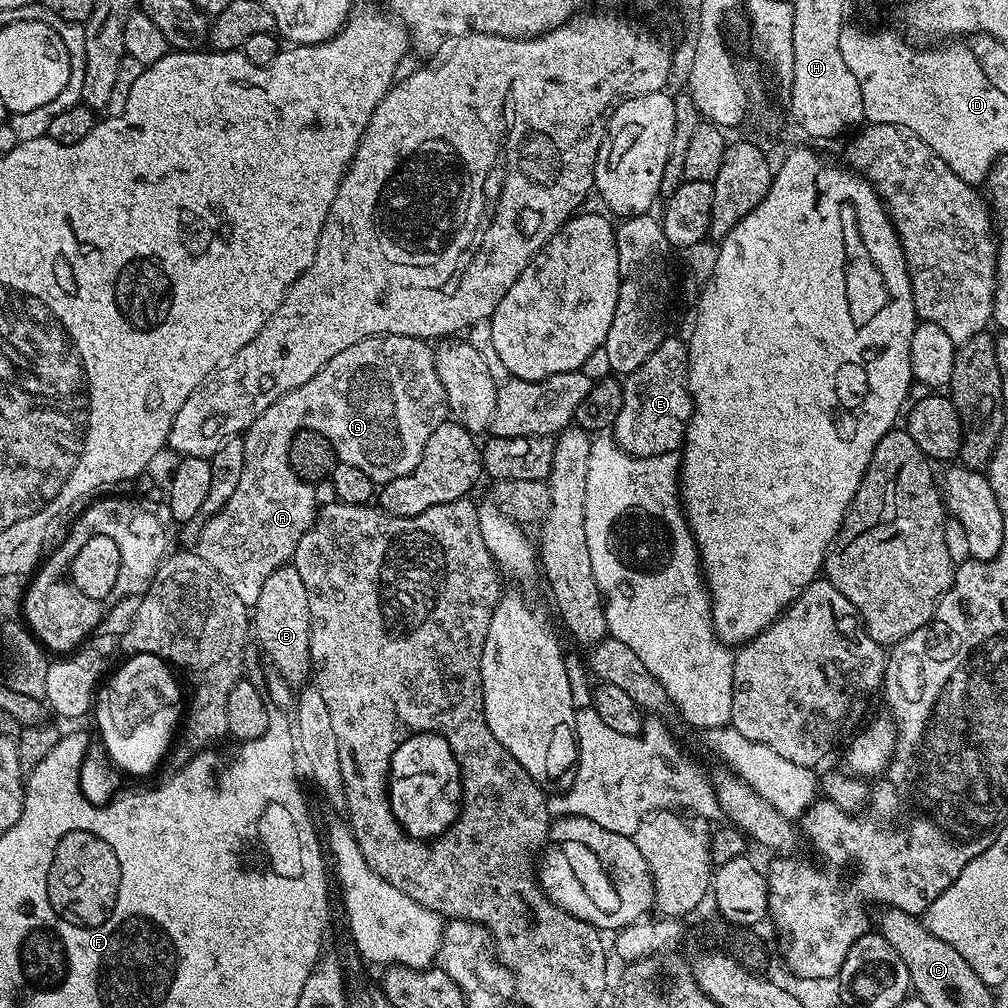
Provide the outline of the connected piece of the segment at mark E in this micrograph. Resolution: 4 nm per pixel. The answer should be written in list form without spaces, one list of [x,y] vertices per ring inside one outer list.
[[[672,334],[665,335],[658,350],[638,366],[629,376],[623,377],[622,410],[611,426],[610,432],[616,445],[631,456],[661,456],[676,452],[684,443],[684,432],[688,429],[688,419],[692,416],[692,398],[688,394],[688,345],[683,339]]]

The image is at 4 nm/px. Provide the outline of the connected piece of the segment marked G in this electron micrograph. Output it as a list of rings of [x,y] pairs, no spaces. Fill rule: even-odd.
[[[384,335],[371,336],[346,346],[342,354],[334,354],[310,382],[290,390],[282,398],[272,403],[276,408],[284,404],[288,416],[304,416],[300,420],[300,429],[309,428],[320,432],[332,444],[339,463],[358,466],[362,474],[371,478],[373,485],[389,484],[394,478],[409,476],[430,442],[430,434],[438,430],[449,419],[450,409],[446,390],[442,390],[438,378],[435,351],[419,336]]]

